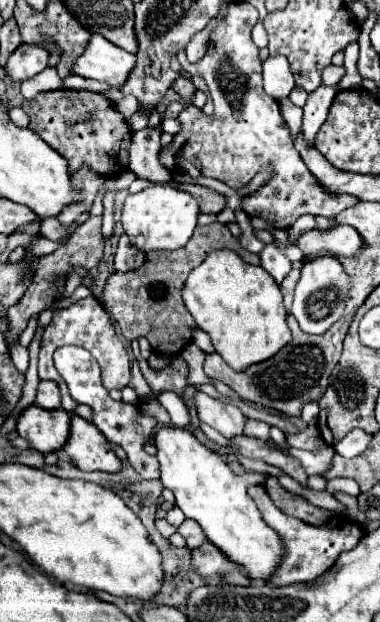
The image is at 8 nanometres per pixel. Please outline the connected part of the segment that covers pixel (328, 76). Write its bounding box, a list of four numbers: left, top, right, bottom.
[323,66,345,84]

